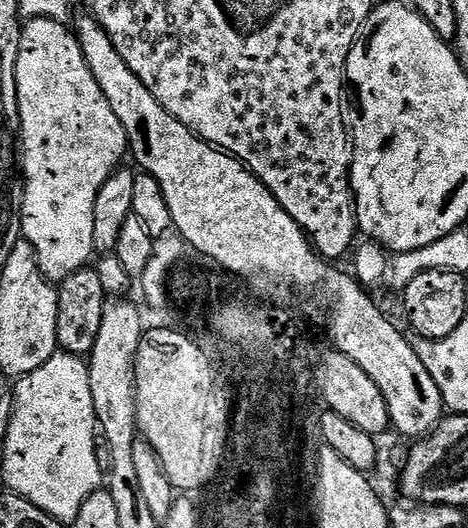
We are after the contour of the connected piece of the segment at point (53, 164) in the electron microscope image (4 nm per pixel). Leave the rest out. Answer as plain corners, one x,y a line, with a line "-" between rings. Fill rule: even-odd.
34,16
25,19
20,30
16,63
16,93
20,115
18,148
22,153
20,231
23,239
34,246
42,274
53,282
66,279
93,259
94,202
98,202
98,190
102,190
113,172
125,163
130,152
126,130
122,122
118,122
118,114
110,110
110,102
106,102
102,86
94,82
94,74
90,74
90,66
86,66
77,33
73,29
71,32
68,26
67,23
50,18

